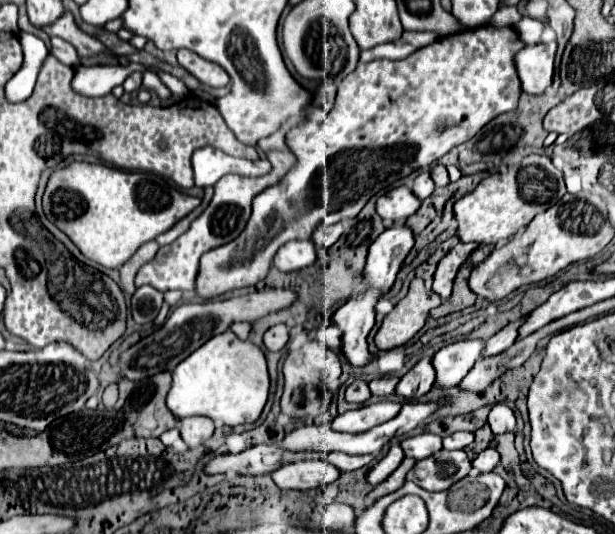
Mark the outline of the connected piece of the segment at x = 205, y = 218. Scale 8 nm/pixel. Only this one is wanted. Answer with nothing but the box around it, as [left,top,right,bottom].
[135,150,295,292]

